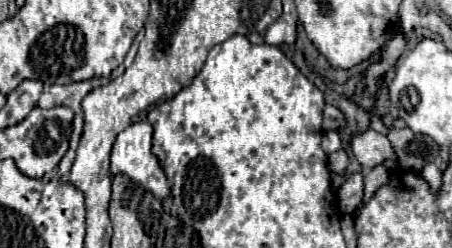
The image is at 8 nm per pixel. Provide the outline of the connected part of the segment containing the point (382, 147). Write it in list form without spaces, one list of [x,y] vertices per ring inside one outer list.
[[[372,128],[352,134],[350,146],[352,146],[356,160],[360,162],[360,166],[364,170],[368,170],[368,168],[372,170],[374,166],[382,164],[386,158],[394,158],[394,150],[392,150],[388,138],[380,132],[374,132]]]

